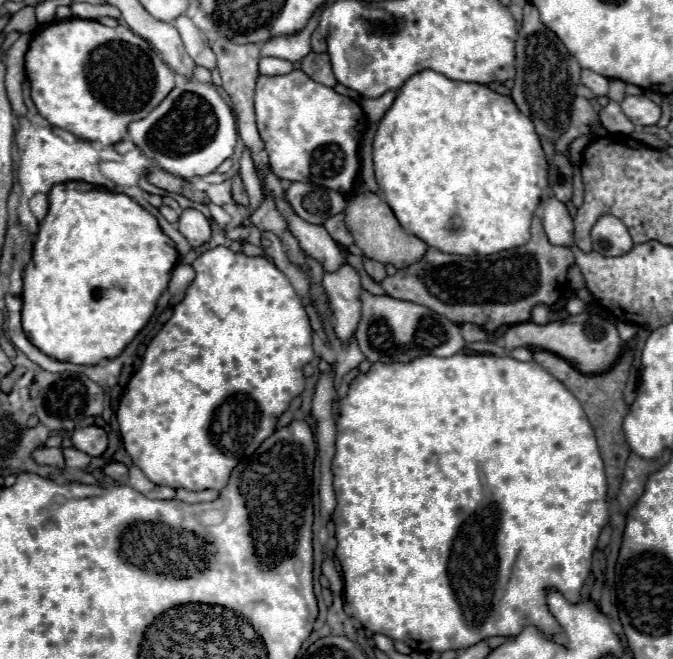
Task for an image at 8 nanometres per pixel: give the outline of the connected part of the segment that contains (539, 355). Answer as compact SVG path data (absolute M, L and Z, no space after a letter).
M544 349L534 351L534 361L540 363L548 373L552 373L560 383L564 383L572 391L572 395L580 401L582 409L586 411L588 421L594 427L594 433L596 433L596 439L598 439L598 449L600 449L600 455L602 455L602 461L604 461L604 467L606 467L608 501L612 501L620 491L620 483L622 483L626 463L628 463L628 457L630 457L630 449L628 449L628 445L624 441L624 433L622 433L622 419L628 413L628 405L624 403L624 387L626 387L628 371L630 371L630 365L632 365L632 353L622 355L610 371L600 373L600 375L584 375L584 373L576 371L560 355L554 355L554 353L544 351Z

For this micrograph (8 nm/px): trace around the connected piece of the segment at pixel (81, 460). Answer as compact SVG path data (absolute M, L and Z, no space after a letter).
M74 447L64 449L64 459L66 459L66 467L68 469L86 469L90 463L90 457Z

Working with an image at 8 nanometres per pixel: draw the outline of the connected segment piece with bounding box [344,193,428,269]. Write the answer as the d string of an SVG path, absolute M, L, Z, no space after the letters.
M362 193L350 197L350 203L344 213L346 213L346 225L354 235L354 243L362 249L364 257L368 259L380 261L384 265L392 263L396 269L400 269L408 267L408 263L418 263L424 257L424 251L428 251L428 245L422 239L416 239L416 235L410 235L400 227L388 203L374 193Z

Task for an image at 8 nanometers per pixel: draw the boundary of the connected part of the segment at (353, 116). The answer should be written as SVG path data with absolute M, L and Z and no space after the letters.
M296 69L286 75L260 75L256 85L256 125L268 151L270 167L280 179L304 181L350 195L358 177L358 143L366 117L358 101L312 81Z

